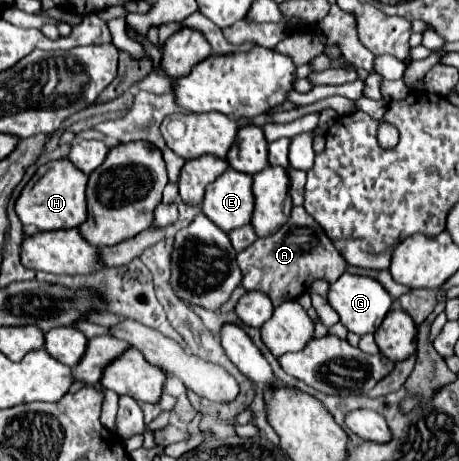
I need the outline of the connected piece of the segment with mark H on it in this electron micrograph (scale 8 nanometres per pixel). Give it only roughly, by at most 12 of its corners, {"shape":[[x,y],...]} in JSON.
{"shape":[[68,158],[44,164],[16,200],[42,232],[86,220],[88,176]]}

